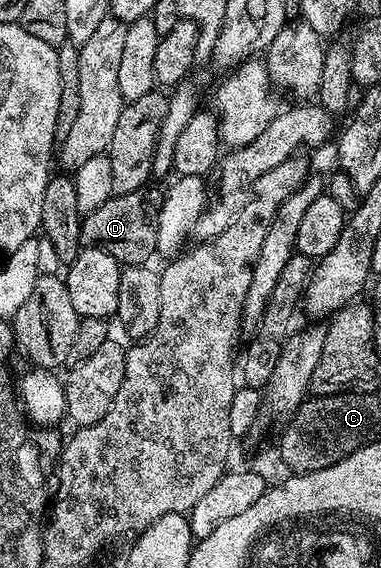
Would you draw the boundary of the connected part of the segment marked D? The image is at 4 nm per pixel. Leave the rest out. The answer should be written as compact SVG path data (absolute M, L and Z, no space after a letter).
M155 184L143 186L137 192L117 194L101 208L82 215L80 243L86 248L101 248L123 266L141 266L157 254L157 222L161 216L164 191Z

